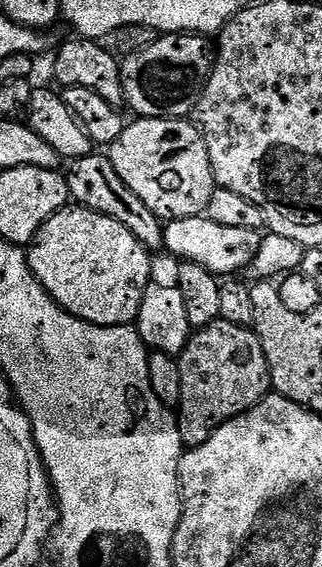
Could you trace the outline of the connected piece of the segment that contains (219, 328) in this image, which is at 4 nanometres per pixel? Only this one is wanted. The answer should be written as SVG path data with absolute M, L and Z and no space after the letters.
M219 320L195 329L177 359L182 398L176 417L183 447L204 444L220 424L248 412L271 393L268 360L249 326Z

